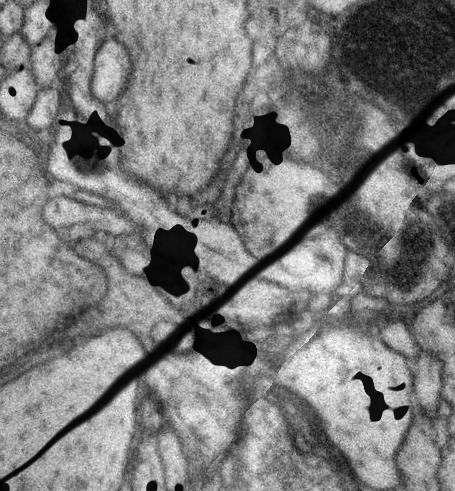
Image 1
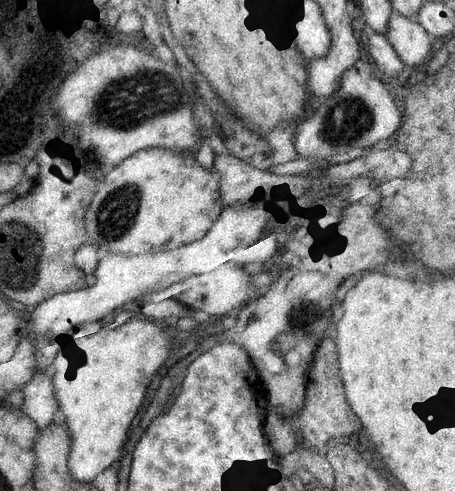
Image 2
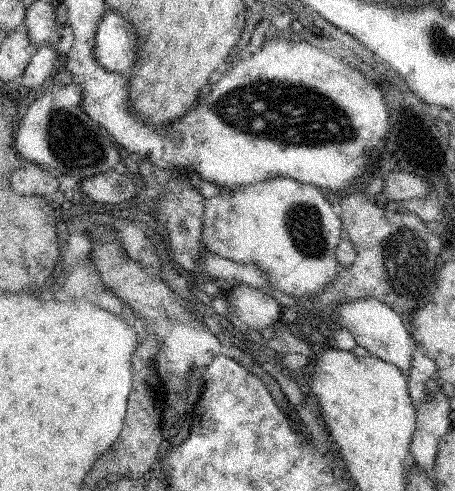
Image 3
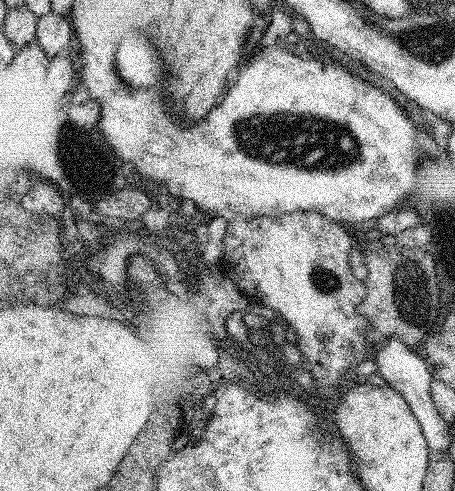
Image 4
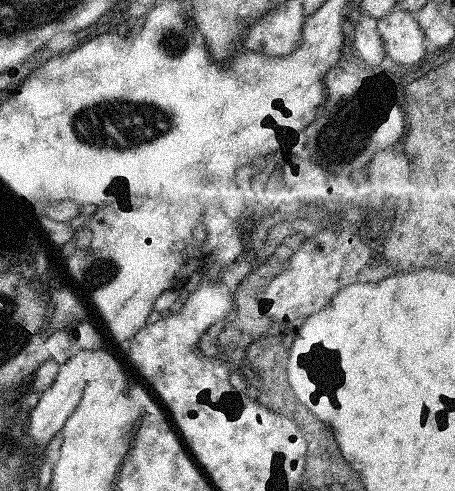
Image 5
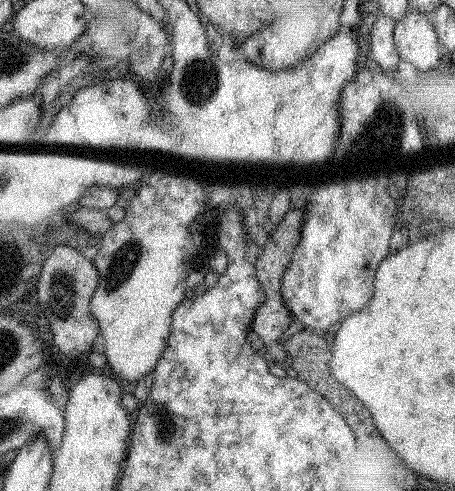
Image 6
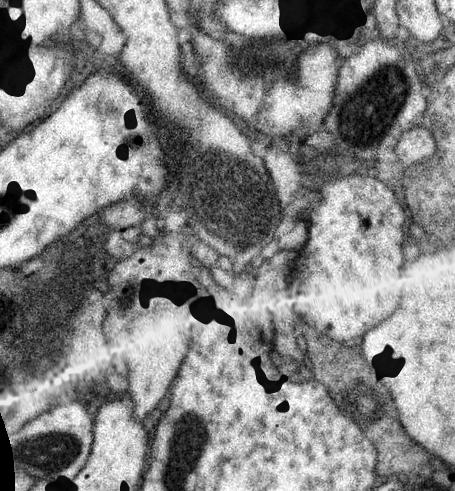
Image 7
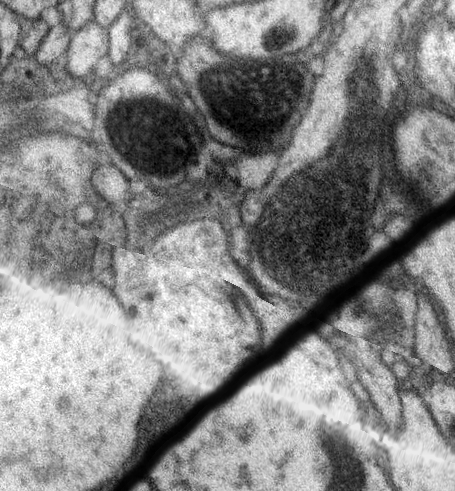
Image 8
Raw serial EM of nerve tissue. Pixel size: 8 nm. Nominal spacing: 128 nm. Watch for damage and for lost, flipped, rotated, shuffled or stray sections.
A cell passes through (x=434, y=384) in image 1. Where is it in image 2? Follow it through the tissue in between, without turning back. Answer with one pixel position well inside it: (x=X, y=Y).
(x=40, y=404)

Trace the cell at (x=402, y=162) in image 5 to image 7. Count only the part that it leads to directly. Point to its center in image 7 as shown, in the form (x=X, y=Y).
(x=416, y=145)

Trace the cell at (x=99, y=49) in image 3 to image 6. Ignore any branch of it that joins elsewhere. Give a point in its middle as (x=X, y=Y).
(x=286, y=43)

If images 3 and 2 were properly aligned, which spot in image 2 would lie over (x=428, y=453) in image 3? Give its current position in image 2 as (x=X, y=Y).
(x=36, y=438)

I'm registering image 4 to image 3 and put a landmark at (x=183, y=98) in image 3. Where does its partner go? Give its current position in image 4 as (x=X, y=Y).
(x=191, y=122)

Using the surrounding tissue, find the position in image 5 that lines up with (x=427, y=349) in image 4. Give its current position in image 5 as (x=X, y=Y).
(x=50, y=305)

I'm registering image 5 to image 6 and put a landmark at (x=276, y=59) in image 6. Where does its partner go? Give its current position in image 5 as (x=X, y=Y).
(x=248, y=36)

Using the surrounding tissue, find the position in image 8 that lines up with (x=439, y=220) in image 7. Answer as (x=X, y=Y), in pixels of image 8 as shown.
(x=66, y=260)

